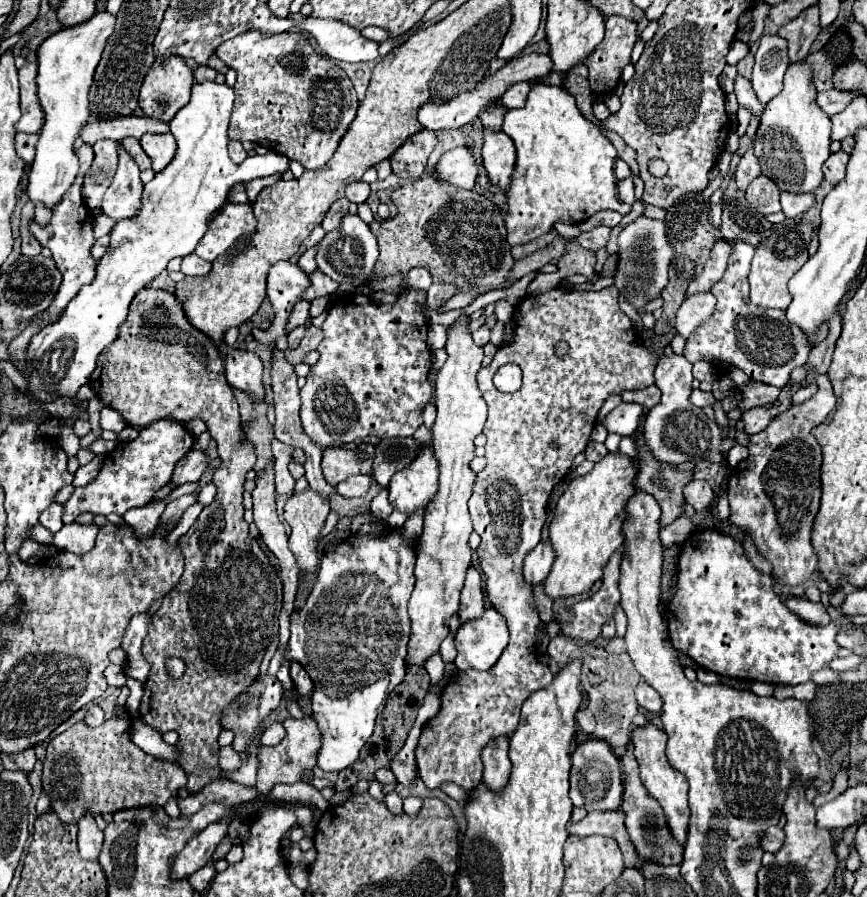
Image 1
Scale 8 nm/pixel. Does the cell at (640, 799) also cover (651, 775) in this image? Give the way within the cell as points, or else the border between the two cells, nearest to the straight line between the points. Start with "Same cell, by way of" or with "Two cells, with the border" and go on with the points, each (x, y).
Two cells, with the border (631, 741), (635, 759), (638, 761), (640, 780), (646, 787), (648, 794), (660, 803), (665, 815)

